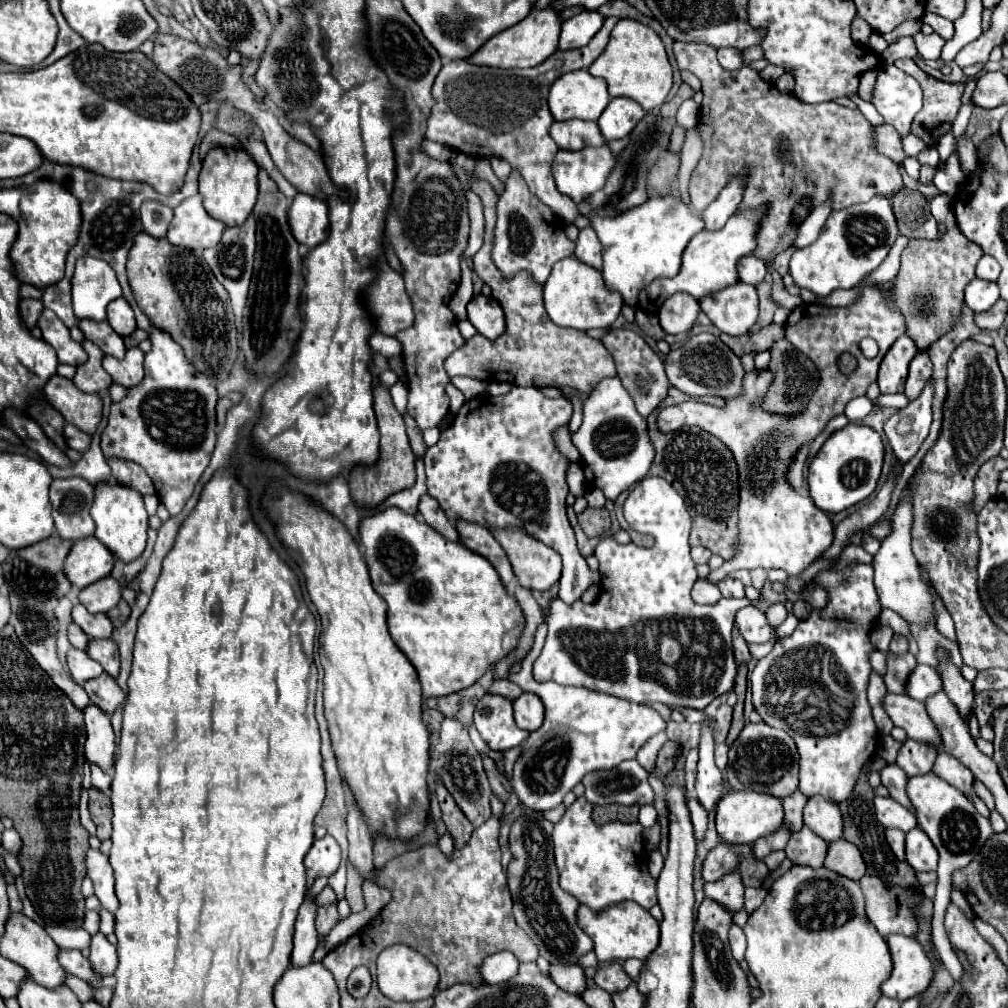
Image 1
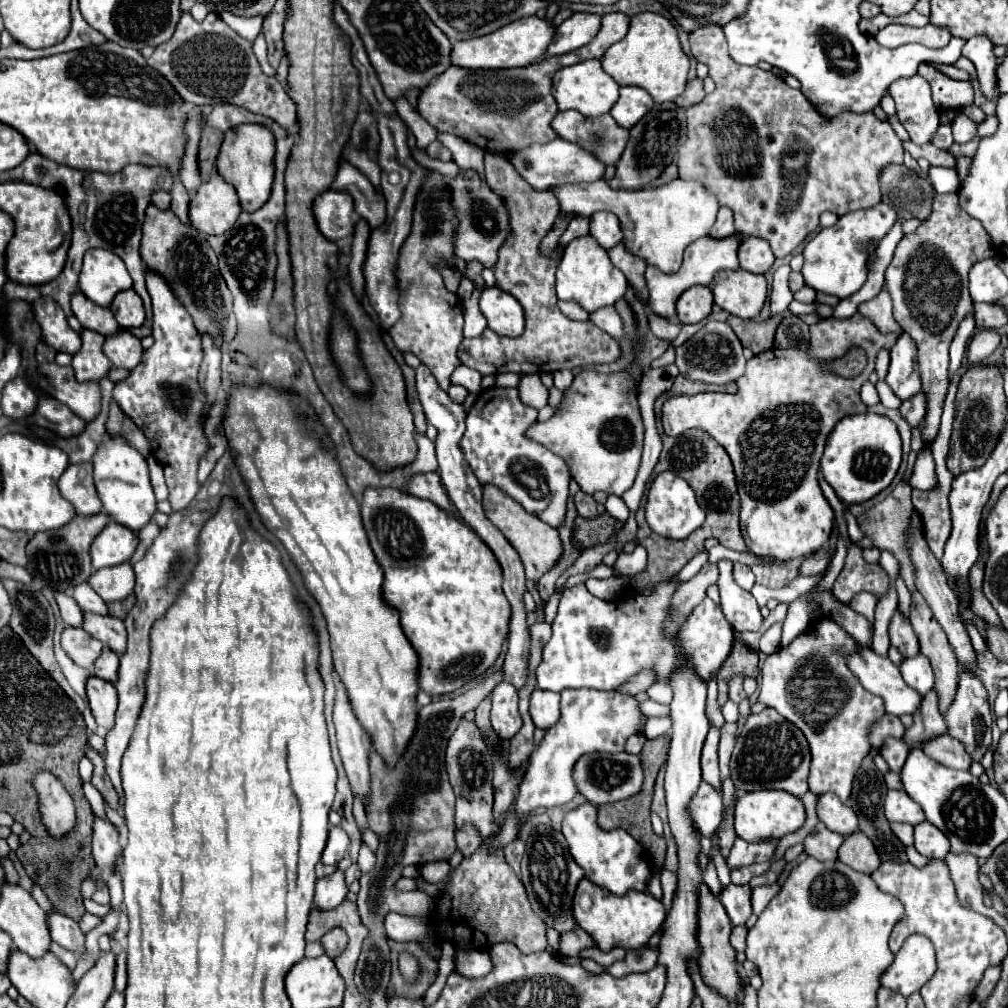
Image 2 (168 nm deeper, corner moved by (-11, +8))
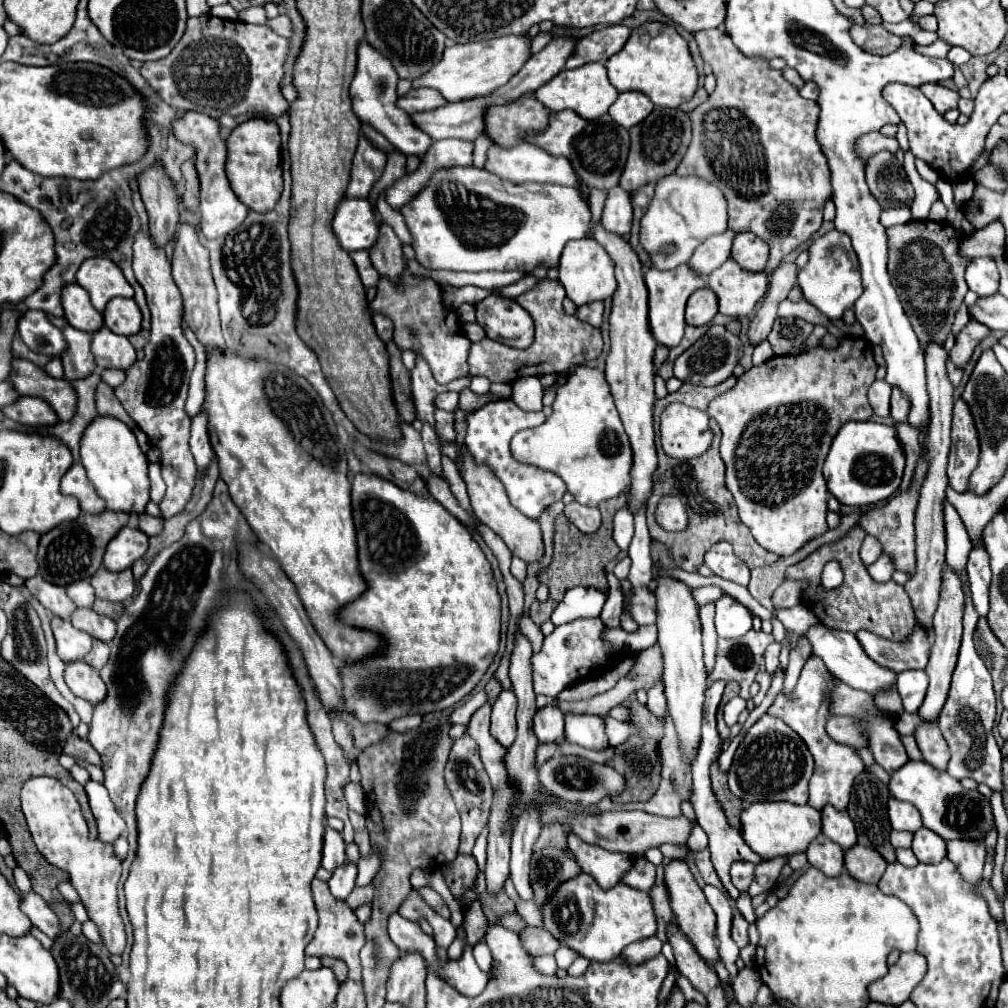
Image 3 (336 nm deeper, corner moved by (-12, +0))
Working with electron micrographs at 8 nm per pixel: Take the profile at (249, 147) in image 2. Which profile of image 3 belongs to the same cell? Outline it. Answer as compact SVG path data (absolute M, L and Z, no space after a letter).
M249 119L237 125L227 137L227 179L233 193L247 205L251 211L267 213L275 207L283 191L281 177L281 141L279 127L271 119Z

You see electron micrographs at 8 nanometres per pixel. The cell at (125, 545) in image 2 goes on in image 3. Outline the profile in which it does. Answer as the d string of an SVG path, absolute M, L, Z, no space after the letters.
M131 527L121 529L121 533L117 533L113 541L109 541L103 557L103 565L109 571L121 571L121 567L129 569L141 555L145 555L149 547L147 539L149 537L139 529L131 529Z

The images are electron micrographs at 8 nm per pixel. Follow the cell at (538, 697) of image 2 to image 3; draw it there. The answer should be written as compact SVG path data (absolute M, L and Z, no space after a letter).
M557 705L537 709L533 717L533 731L541 743L563 741L563 711Z

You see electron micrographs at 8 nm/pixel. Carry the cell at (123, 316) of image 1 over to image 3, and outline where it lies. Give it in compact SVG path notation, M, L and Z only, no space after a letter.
M115 297L109 301L105 313L103 313L105 325L117 333L139 333L141 331L141 311L137 309L135 299L125 299L125 297Z

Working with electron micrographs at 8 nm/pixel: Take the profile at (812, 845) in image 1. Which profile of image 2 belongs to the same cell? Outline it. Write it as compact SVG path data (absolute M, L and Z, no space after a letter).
M822 821L816 825L816 829L806 837L804 851L812 855L818 861L834 861L838 855L838 847L842 845L844 837L838 833L832 833Z

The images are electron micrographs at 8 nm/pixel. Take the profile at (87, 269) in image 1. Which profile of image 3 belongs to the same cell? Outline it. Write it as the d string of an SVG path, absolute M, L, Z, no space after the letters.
M107 257L87 259L77 271L77 283L87 289L93 307L103 313L113 297L133 297L133 287L121 269Z

